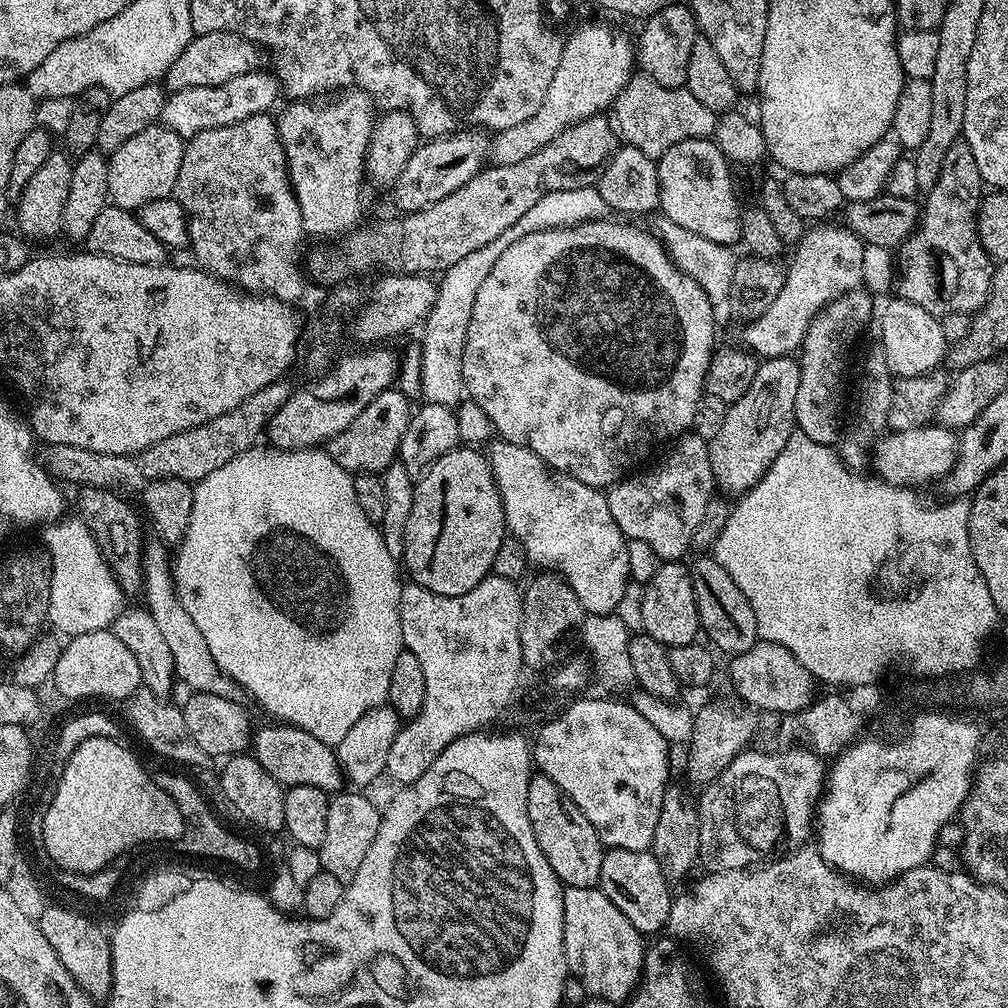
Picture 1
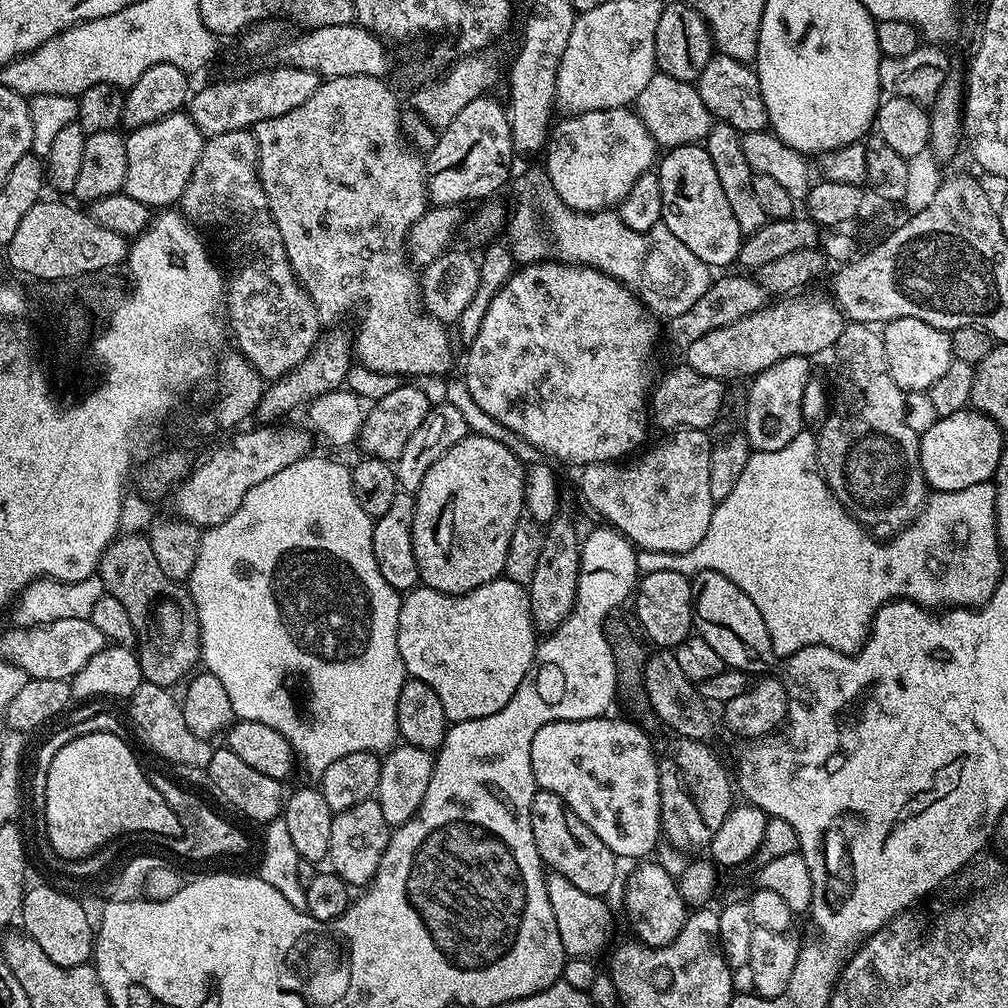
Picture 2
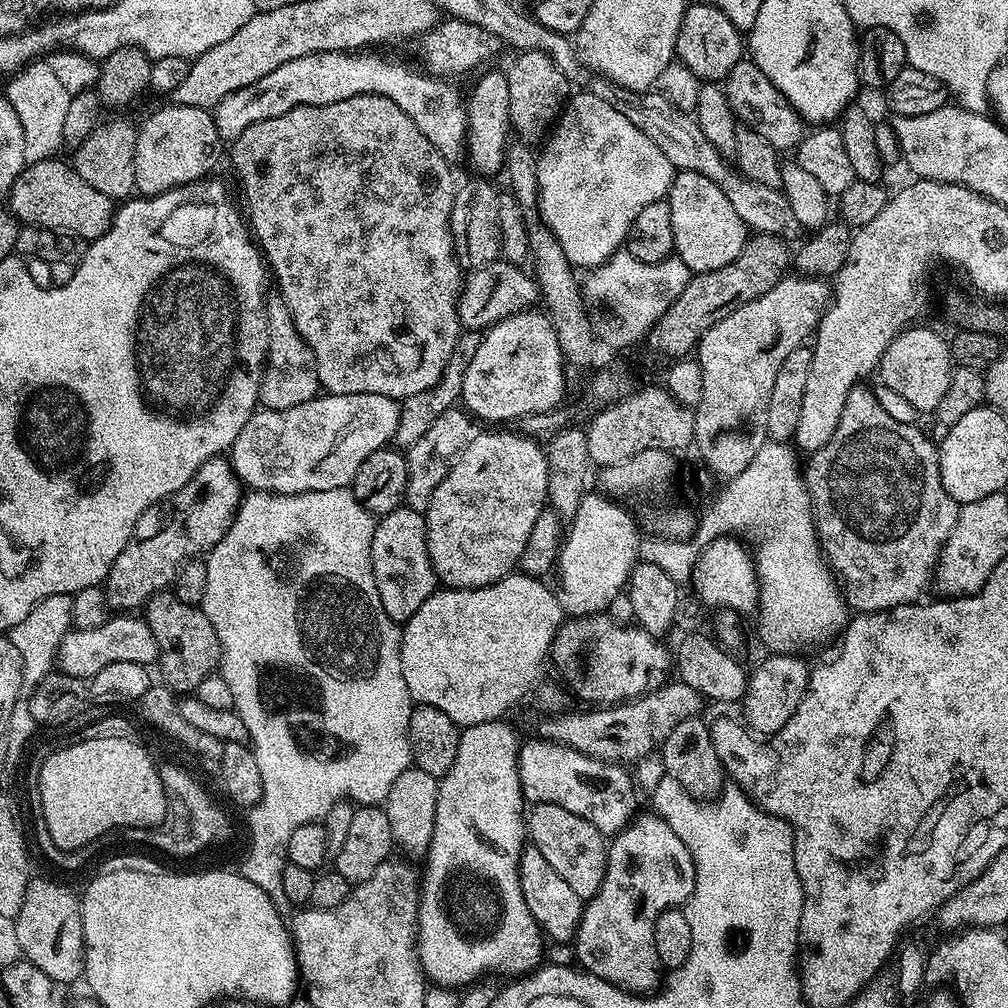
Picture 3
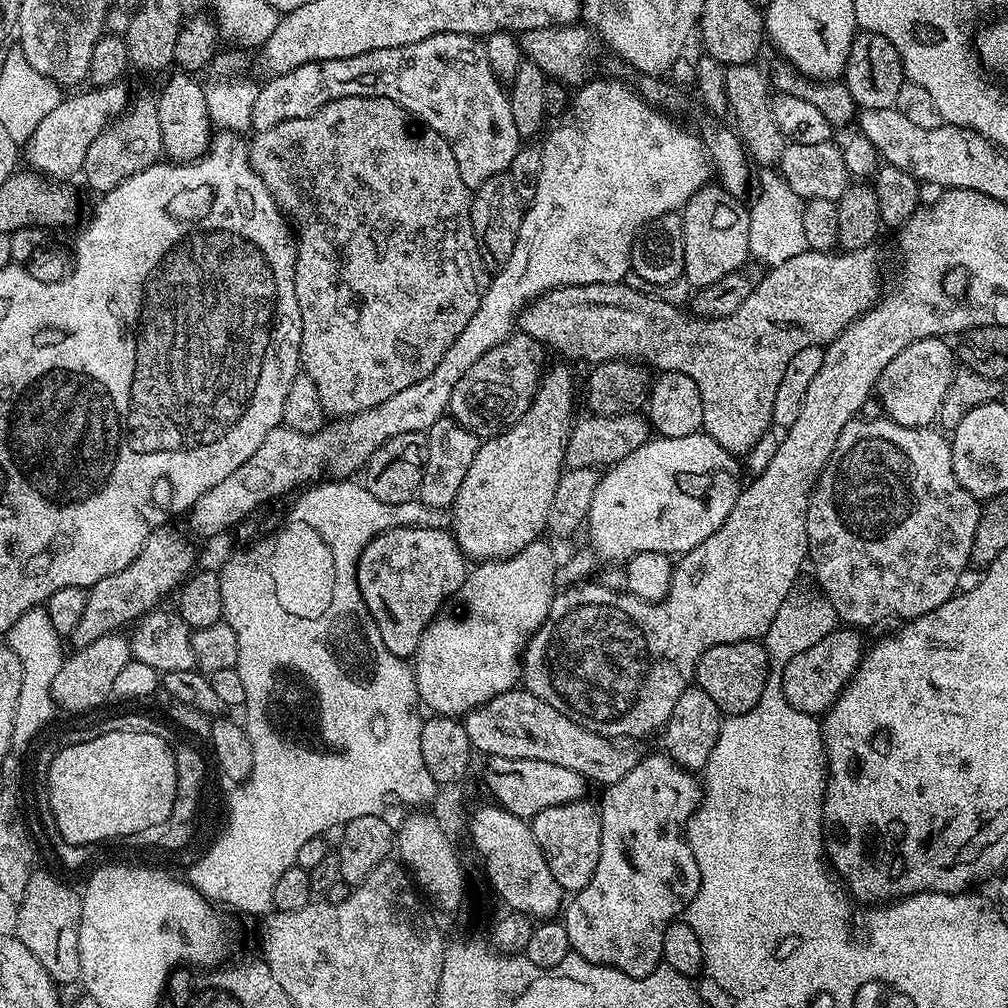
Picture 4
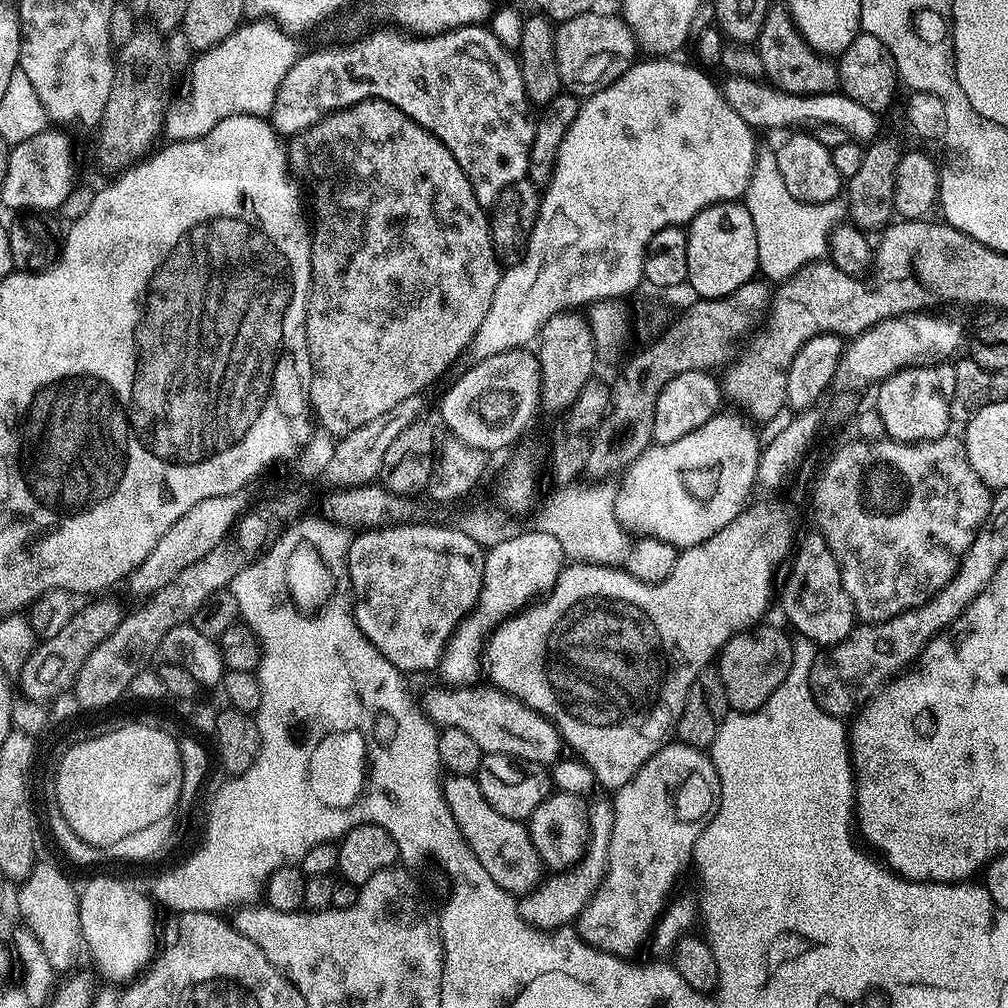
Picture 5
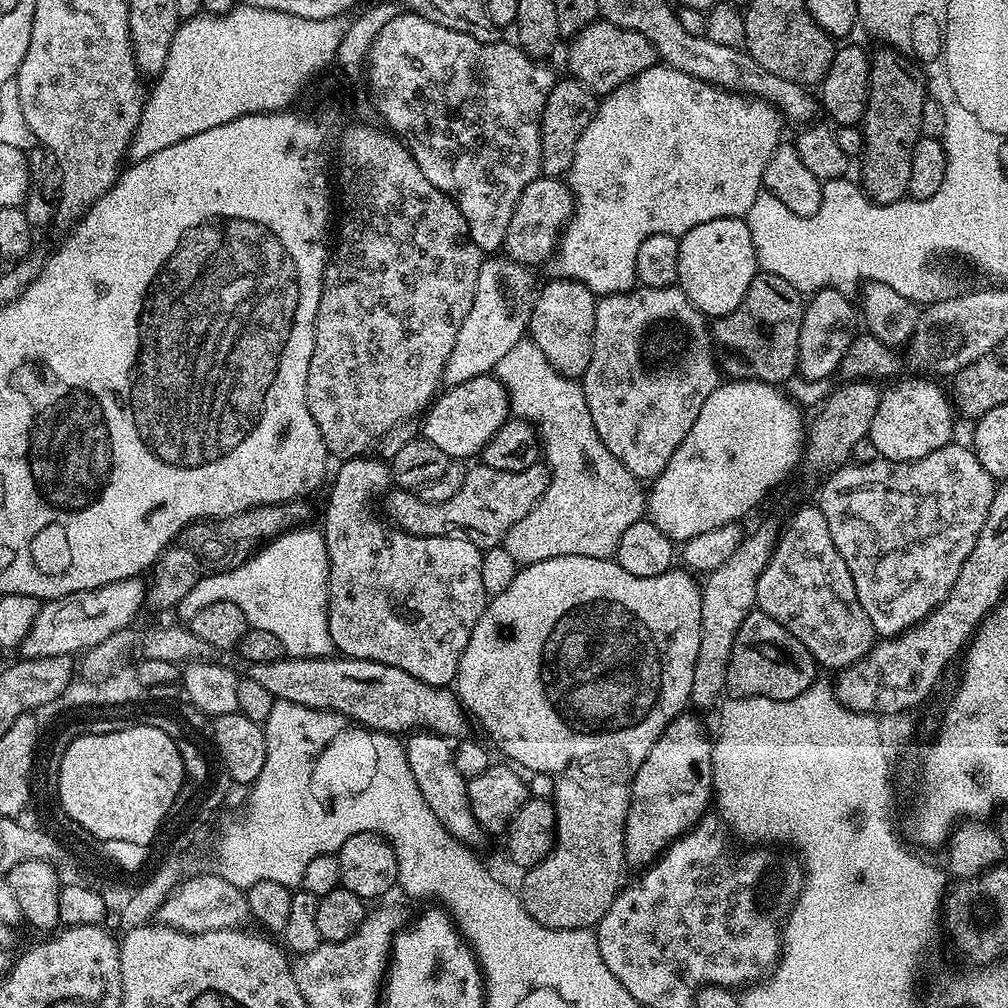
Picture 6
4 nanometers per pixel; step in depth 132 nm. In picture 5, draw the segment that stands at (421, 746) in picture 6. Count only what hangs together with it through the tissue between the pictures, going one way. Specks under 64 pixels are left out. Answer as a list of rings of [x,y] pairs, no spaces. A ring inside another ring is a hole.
[[[470,776],[443,777],[446,806],[450,806],[450,814],[454,814],[454,822],[458,822],[458,830],[462,838],[474,850],[474,858],[482,862],[486,874],[502,886],[502,890],[513,894],[523,894],[535,888],[545,875],[546,869],[540,860],[538,850],[534,850],[534,842],[530,838],[527,827],[519,820],[506,818],[506,814],[498,814],[486,798],[482,798],[482,790]]]

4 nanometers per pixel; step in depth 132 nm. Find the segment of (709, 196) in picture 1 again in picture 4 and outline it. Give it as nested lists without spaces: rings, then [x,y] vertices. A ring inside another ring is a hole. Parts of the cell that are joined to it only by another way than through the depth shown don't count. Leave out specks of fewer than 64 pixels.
[[[712,182],[700,188],[688,199],[682,209],[684,218],[684,241],[686,242],[686,254],[684,255],[684,275],[693,289],[699,290],[726,278],[726,274],[739,272],[749,263],[750,253],[750,218],[748,208],[743,199],[730,195],[719,183]]]

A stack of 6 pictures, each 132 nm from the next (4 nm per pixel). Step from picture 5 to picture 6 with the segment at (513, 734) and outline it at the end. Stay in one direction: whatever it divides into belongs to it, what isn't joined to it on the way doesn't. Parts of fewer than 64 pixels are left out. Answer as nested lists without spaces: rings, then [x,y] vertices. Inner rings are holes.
[[[332,654],[258,662],[247,670],[247,679],[259,682],[276,700],[337,712],[340,716],[347,716],[352,723],[374,732],[408,734],[413,730],[423,730],[445,738],[465,735],[466,713],[460,706],[460,697],[451,687],[435,688],[414,679],[406,674],[406,670],[386,666],[382,662]]]

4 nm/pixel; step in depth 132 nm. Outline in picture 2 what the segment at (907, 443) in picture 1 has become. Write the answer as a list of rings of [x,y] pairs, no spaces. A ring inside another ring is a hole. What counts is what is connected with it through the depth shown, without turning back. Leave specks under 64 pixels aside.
[[[967,407],[949,416],[933,419],[933,421],[933,424],[925,432],[919,433],[922,474],[932,492],[966,490],[966,486],[974,486],[978,482],[989,482],[995,477],[998,462],[1006,450],[1005,433],[989,416],[983,416],[982,413]]]

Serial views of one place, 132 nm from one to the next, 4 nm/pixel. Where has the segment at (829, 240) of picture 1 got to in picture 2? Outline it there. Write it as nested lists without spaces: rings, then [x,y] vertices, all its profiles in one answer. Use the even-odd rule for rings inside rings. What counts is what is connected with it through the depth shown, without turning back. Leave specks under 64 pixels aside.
[[[800,294],[795,298],[777,299],[730,326],[722,326],[718,330],[710,330],[710,334],[702,334],[698,342],[687,348],[686,364],[699,376],[728,382],[731,376],[757,376],[782,358],[816,358],[819,352],[824,352],[827,348],[829,351],[838,342],[846,317],[831,299],[819,300],[816,296],[803,296]]]

